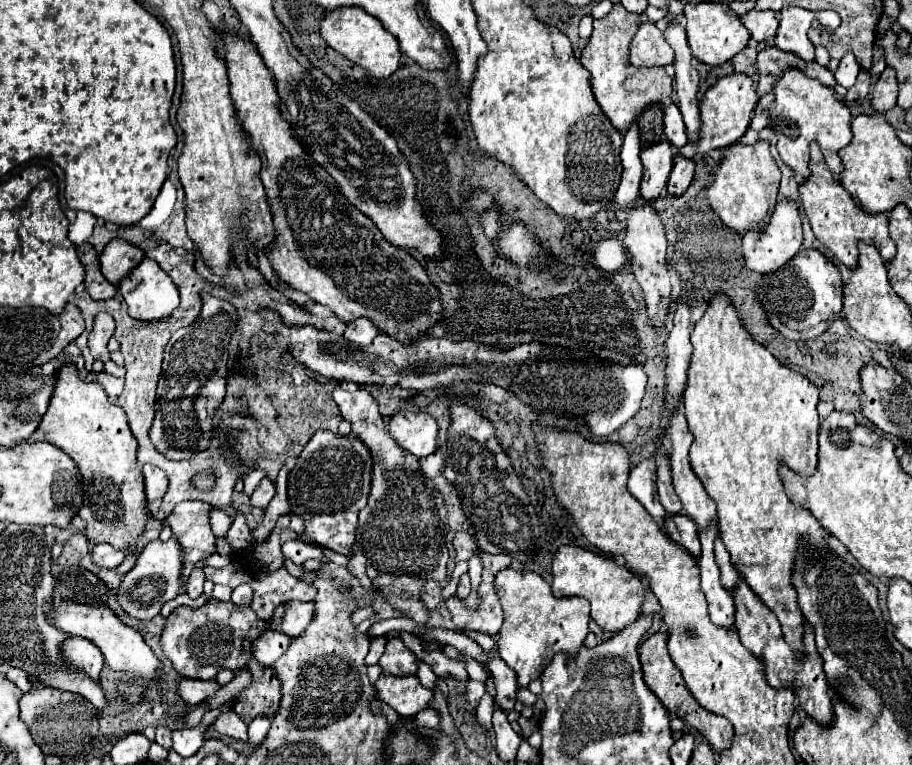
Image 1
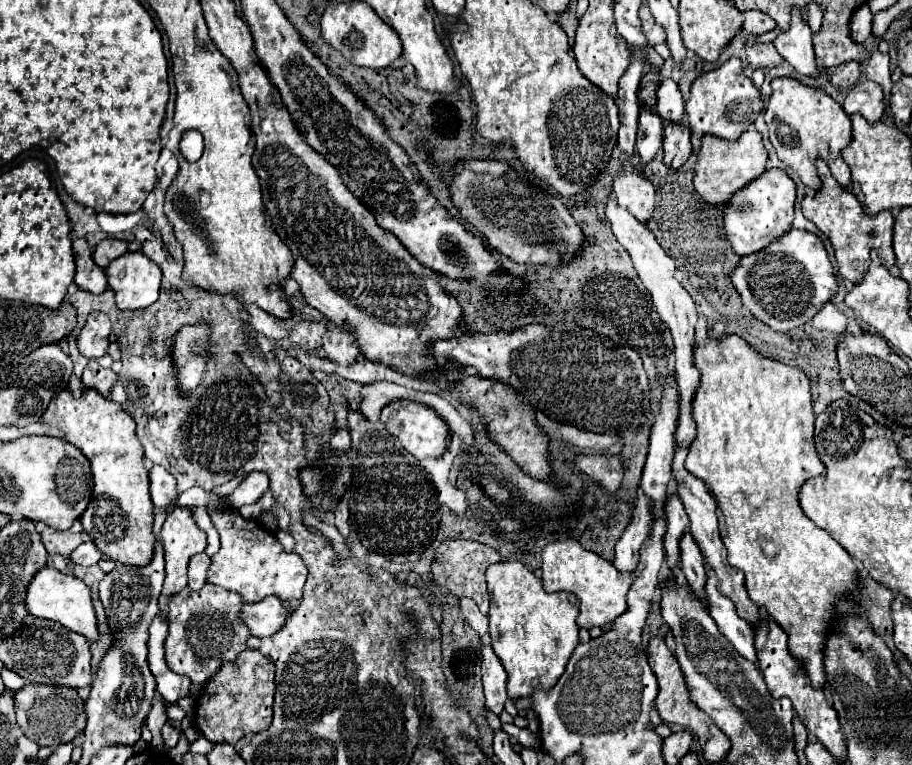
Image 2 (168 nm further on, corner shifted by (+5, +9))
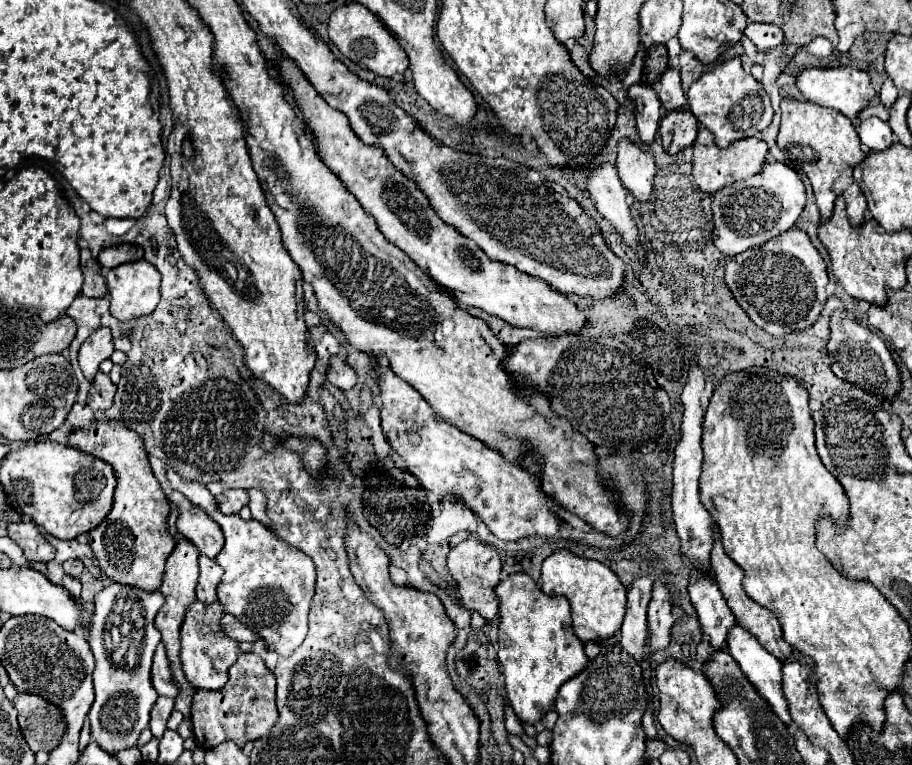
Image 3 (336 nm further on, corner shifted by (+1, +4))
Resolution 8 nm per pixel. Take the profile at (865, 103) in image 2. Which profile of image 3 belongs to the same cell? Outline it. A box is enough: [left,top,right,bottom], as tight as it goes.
[858,118,894,152]

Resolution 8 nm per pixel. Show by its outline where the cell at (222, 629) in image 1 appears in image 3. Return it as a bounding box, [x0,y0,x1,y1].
[180,602,238,690]

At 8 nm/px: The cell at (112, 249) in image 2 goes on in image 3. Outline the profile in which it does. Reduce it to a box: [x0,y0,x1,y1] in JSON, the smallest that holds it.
[98,244,142,270]

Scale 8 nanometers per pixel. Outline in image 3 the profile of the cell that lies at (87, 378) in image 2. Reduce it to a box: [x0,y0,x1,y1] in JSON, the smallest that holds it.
[88,372,116,412]

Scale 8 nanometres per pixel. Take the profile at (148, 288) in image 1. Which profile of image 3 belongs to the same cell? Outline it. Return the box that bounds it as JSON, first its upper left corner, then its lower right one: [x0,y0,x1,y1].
[106,260,160,322]

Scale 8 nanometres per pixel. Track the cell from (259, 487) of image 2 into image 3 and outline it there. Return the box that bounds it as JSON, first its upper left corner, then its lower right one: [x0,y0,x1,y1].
[216,490,248,514]

